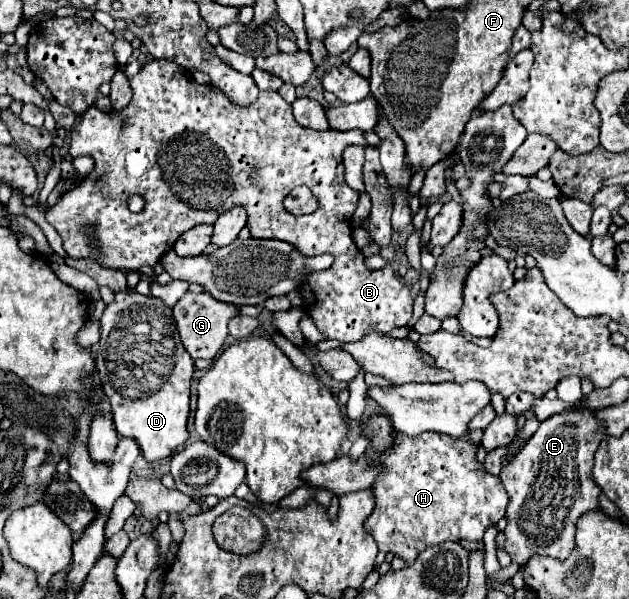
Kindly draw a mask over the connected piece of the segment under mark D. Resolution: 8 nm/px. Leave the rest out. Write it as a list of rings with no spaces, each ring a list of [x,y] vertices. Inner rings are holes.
[[[116,291],[112,303],[108,303],[100,319],[100,341],[96,353],[96,369],[98,369],[100,385],[112,405],[112,415],[114,415],[114,425],[118,435],[132,437],[148,461],[170,457],[176,451],[176,447],[180,447],[188,439],[186,421],[190,411],[188,401],[190,401],[190,381],[194,373],[194,361],[188,353],[184,353],[170,311],[172,309],[166,307],[160,299],[138,295],[134,291]],[[158,383],[160,389],[146,399],[132,401],[126,397],[126,385],[158,385]]]

